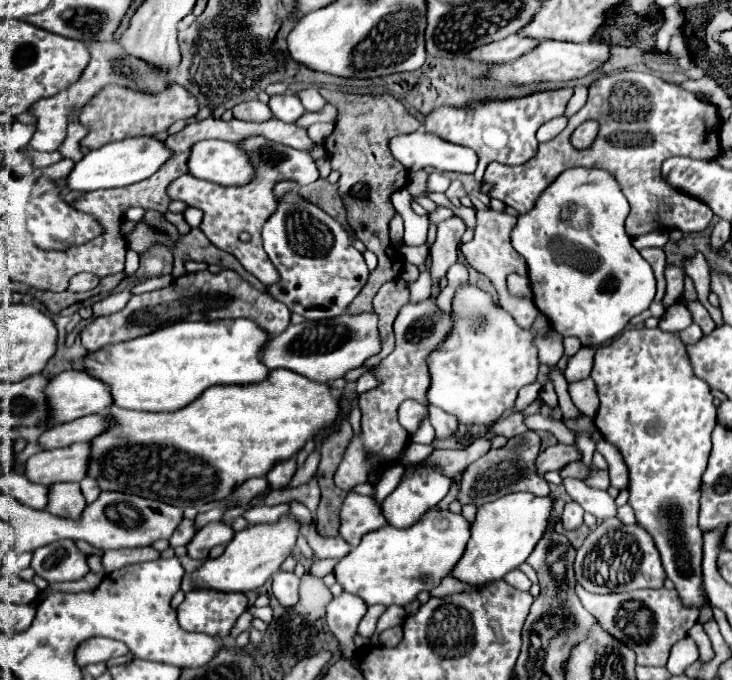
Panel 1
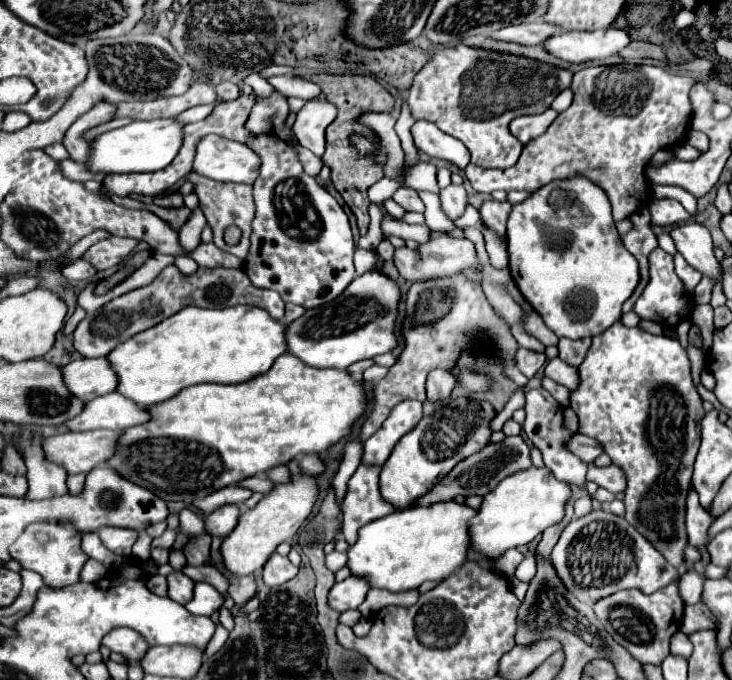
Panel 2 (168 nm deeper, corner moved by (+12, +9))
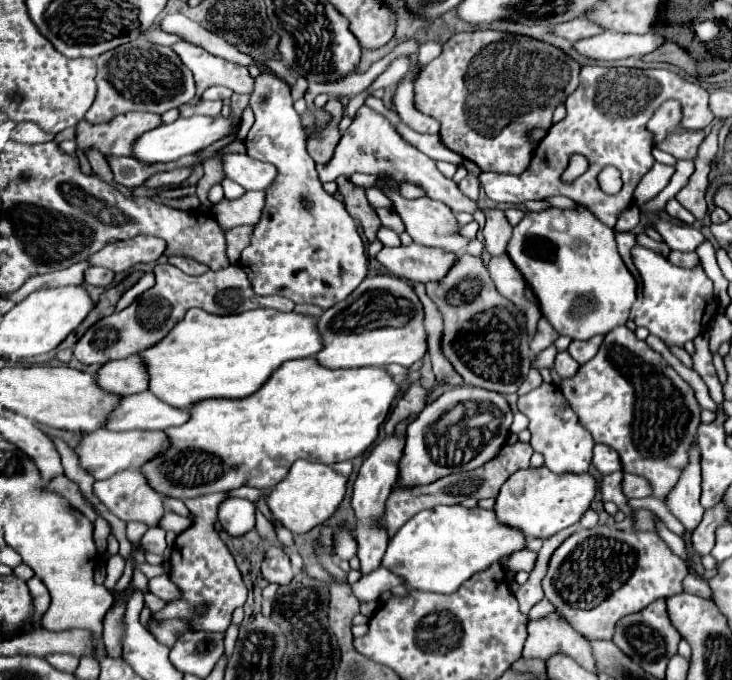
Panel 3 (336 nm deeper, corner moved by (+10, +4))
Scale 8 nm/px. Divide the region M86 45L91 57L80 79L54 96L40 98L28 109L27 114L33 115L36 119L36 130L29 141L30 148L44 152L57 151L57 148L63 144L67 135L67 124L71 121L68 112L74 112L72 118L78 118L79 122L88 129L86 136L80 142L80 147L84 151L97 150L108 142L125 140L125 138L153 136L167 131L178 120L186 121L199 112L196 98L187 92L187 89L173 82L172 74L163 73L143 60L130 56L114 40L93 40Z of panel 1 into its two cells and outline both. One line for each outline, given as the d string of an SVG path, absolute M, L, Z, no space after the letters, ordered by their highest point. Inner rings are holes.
M93 40L86 45L91 57L80 79L54 96L40 98L28 109L27 114L33 115L36 119L36 130L29 141L30 148L44 152L57 151L57 148L63 144L64 137L67 135L67 124L71 121L68 112L74 112L72 118L78 118L84 104L91 101L91 98L107 85L118 84L135 91L158 92L163 91L169 83L173 82L172 74L163 73L143 60L130 56L114 40Z
M175 82L169 83L166 89L158 92L135 91L123 85L112 84L102 88L100 93L96 93L91 98L79 114L79 122L86 126L88 132L80 142L80 147L84 151L97 150L108 142L125 140L125 138L137 138L140 136L153 136L154 134L167 131L172 124L178 120L188 120L199 112L199 105L196 98Z

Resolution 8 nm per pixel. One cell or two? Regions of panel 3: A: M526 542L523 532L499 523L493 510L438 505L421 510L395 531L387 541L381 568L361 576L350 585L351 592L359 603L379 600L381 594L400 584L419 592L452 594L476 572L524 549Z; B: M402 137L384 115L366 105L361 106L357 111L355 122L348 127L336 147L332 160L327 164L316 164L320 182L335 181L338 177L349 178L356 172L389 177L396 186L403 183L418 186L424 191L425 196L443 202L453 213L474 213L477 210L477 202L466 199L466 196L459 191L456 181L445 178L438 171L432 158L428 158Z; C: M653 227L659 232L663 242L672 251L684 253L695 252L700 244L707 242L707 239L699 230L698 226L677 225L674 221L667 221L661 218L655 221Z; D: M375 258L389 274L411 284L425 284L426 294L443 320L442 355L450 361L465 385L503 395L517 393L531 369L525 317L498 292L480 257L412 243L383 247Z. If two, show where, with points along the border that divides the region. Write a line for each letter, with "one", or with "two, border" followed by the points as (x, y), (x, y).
A: two, border (381, 567), (383, 566), (395, 574), (403, 583)
B: one
C: one
D: two, border (459, 254), (445, 276), (439, 281), (428, 282), (425, 285)

